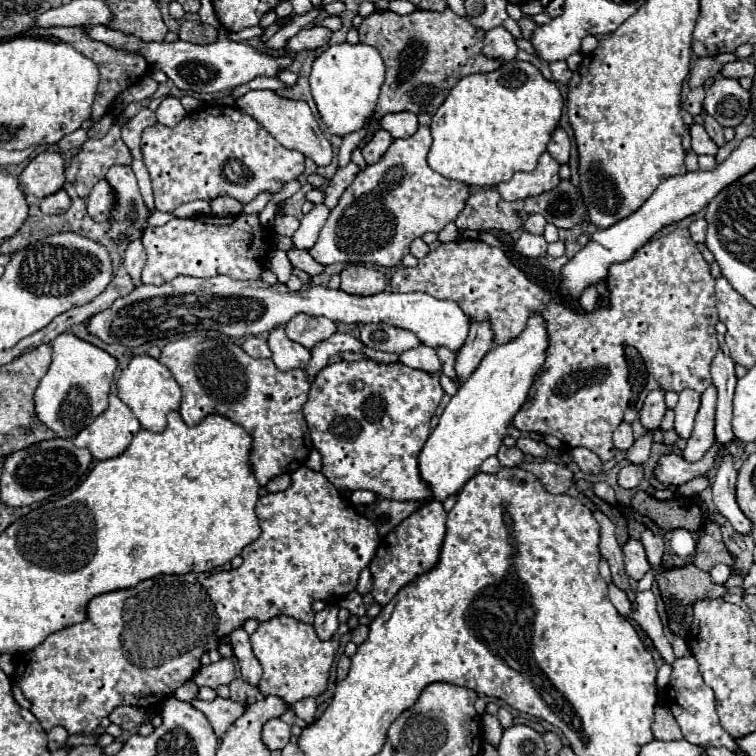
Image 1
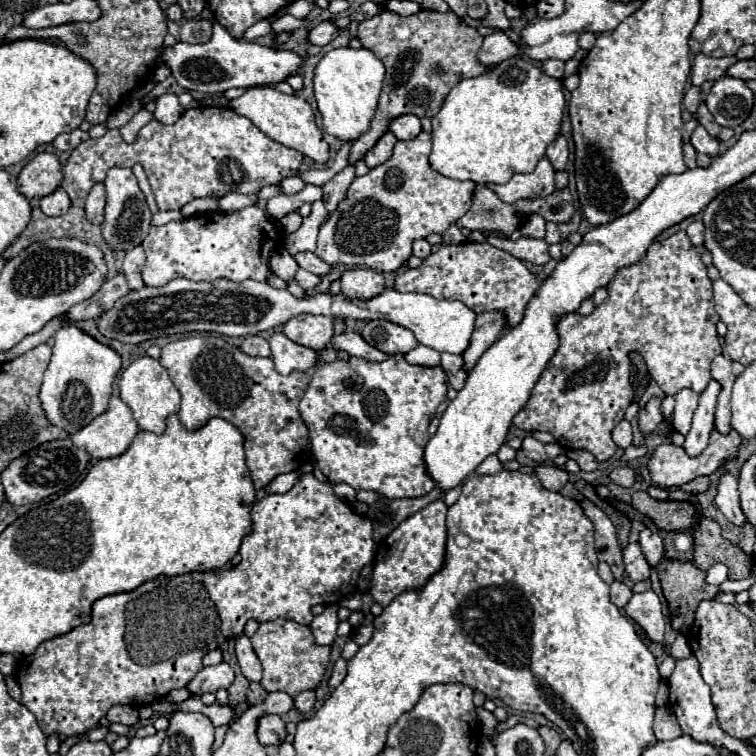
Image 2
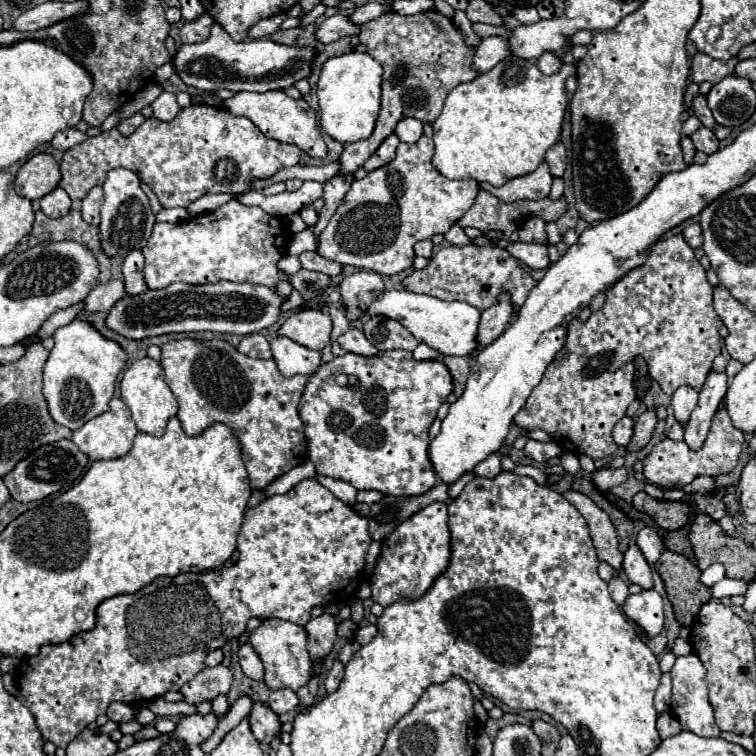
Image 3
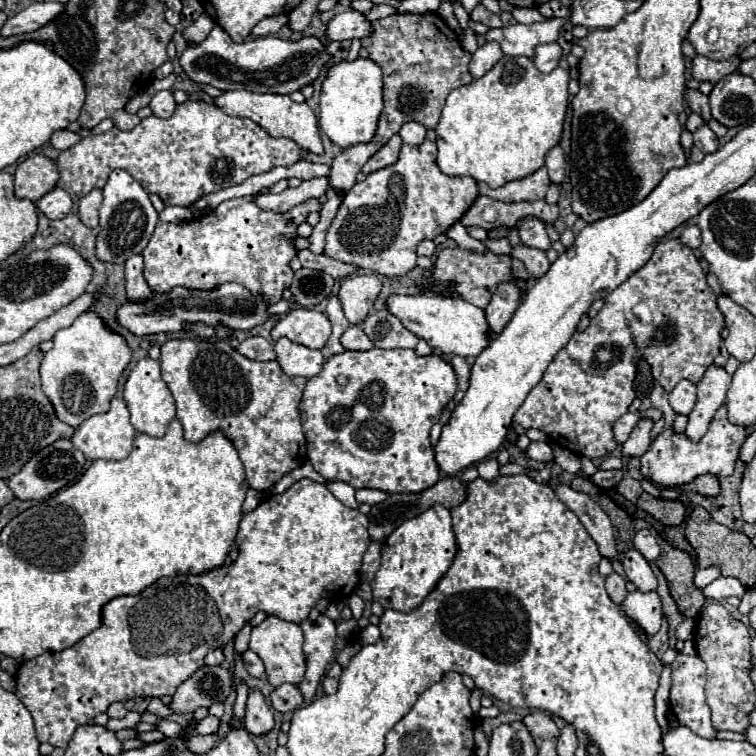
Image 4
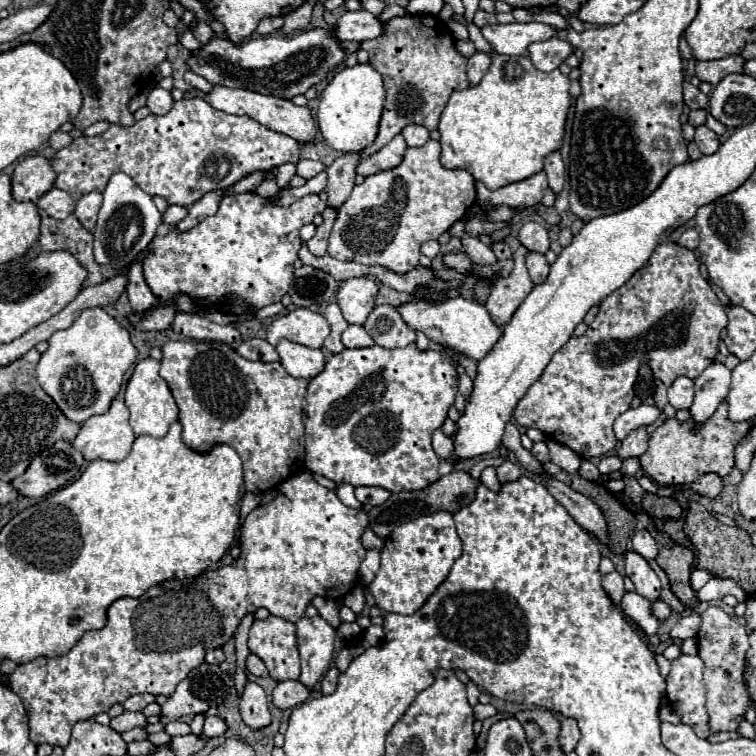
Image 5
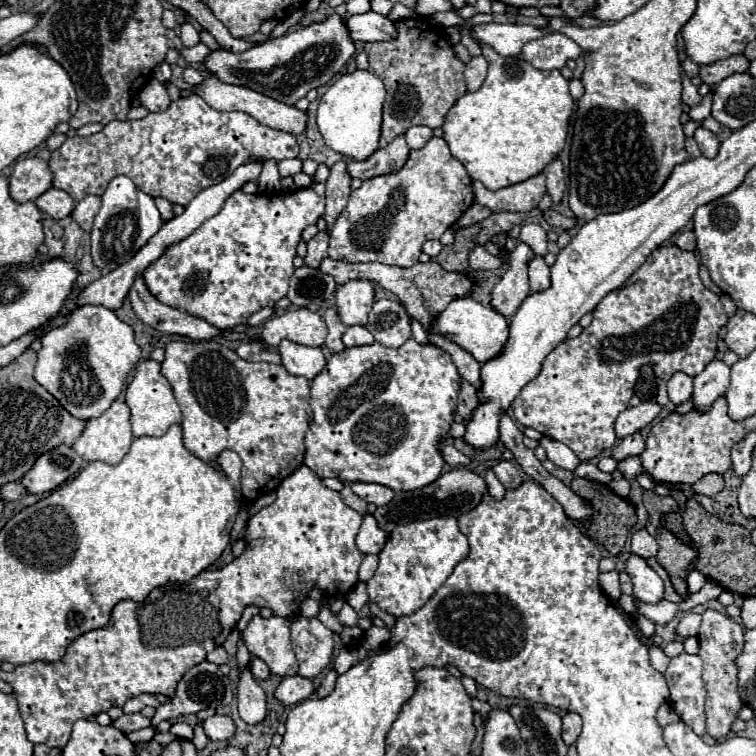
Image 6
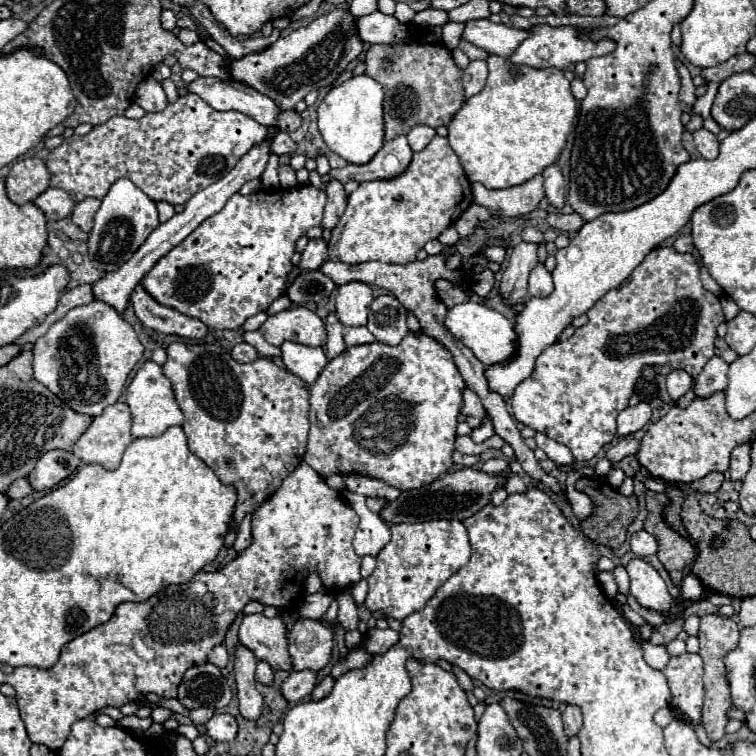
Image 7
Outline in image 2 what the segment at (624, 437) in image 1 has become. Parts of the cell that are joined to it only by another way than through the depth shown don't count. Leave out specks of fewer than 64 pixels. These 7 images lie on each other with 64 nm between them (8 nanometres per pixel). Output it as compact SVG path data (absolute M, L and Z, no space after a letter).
M622 420L614 430L612 430L612 440L616 442L618 448L628 448L632 444L632 428L628 420Z

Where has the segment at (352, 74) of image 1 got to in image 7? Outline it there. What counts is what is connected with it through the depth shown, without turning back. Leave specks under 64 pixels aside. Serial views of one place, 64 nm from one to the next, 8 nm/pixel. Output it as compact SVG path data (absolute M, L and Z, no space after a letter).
M368 74L352 76L338 88L332 88L318 106L318 128L328 148L348 164L368 164L384 144L382 118L382 86Z

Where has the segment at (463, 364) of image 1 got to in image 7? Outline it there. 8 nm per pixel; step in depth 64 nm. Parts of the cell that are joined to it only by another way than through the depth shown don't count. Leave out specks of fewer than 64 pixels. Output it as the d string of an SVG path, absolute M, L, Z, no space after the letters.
M520 242L512 248L508 268L502 272L500 292L508 304L522 302L528 294L528 274L538 264L538 244Z

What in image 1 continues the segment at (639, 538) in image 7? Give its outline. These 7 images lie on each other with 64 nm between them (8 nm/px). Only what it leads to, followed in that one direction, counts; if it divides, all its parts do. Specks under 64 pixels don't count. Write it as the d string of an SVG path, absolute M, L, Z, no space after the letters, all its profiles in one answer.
M644 530L642 532L642 538L640 542L644 544L644 550L646 550L646 556L648 556L648 562L652 568L658 568L660 562L662 562L662 554L664 554L664 540L660 534L654 534L652 530Z

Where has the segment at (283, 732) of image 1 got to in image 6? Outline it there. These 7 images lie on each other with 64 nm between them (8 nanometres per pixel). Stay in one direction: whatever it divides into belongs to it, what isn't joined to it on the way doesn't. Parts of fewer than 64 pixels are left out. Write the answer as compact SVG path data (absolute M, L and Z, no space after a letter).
M246 666L238 680L238 712L246 724L258 724L266 718L266 694Z

